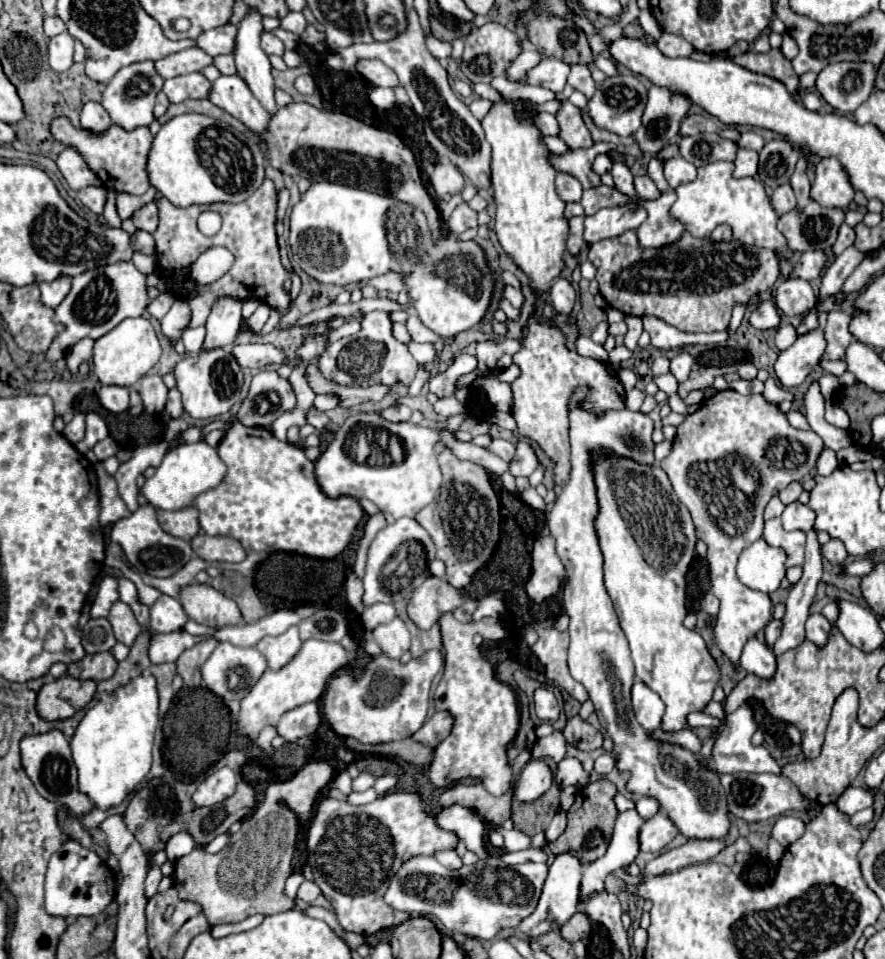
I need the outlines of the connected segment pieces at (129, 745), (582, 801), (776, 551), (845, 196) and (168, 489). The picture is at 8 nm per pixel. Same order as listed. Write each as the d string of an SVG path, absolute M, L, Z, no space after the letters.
M138 676L92 706L72 736L72 756L78 768L80 792L100 810L120 806L150 772L152 740L158 726L158 692L154 676Z
M600 778L600 780L590 782L588 786L580 788L578 794L576 794L576 802L568 810L568 828L566 828L566 832L556 842L550 842L548 848L554 854L556 852L566 852L568 848L572 848L574 852L580 852L580 860L584 860L586 864L604 856L606 850L608 850L610 838L612 838L616 816L618 816L614 796L616 796L616 786L606 778Z
M762 538L748 546L736 566L736 574L742 584L760 592L774 592L778 590L784 574L786 574L786 556L782 548L768 546Z
M822 158L816 164L816 178L810 198L828 208L846 208L854 200L850 178L836 158Z
M206 442L178 444L166 452L154 476L148 478L146 484L142 486L142 494L154 508L182 510L182 508L192 506L196 496L200 496L202 492L216 488L222 482L224 474L226 474L226 464L220 460L216 448L208 446Z

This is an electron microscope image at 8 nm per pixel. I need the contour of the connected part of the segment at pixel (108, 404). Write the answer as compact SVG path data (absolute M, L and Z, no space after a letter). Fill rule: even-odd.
M100 386L96 396L98 396L100 404L112 414L120 414L120 412L128 410L128 388Z

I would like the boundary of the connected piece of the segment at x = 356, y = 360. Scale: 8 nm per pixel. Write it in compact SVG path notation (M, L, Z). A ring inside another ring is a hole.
M374 310L360 318L360 330L348 338L342 338L334 344L328 344L326 350L316 360L318 368L328 376L330 380L336 380L338 384L410 384L416 376L418 364L408 352L408 346L398 342L392 336L392 320L388 312Z

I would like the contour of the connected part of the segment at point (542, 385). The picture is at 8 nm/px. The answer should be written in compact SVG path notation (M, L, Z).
M538 318L528 320L522 350L514 354L514 362L522 370L522 374L512 382L512 414L516 418L518 432L542 446L542 450L554 460L556 484L564 484L564 480L568 480L568 392L580 384L590 386L586 408L604 412L608 408L624 408L624 388L606 364L582 358L574 350L568 350L564 346L562 332Z

